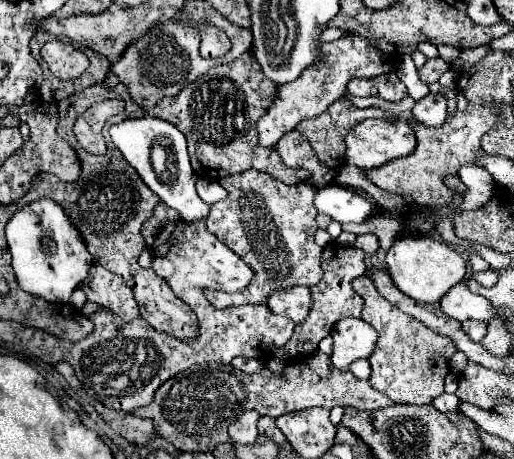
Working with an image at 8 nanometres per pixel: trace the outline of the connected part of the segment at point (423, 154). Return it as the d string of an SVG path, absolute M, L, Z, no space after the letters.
M469 106L469 112L457 112L453 118L447 118L441 128L427 128L421 124L417 126L415 118L411 118L409 124L417 134L417 148L413 150L413 154L395 162L387 162L387 166L379 166L379 170L365 170L365 174L375 186L403 196L409 204L441 208L451 200L451 190L445 186L443 178L449 174L457 174L463 164L475 164L481 136L495 126L495 116L497 112L491 108Z

